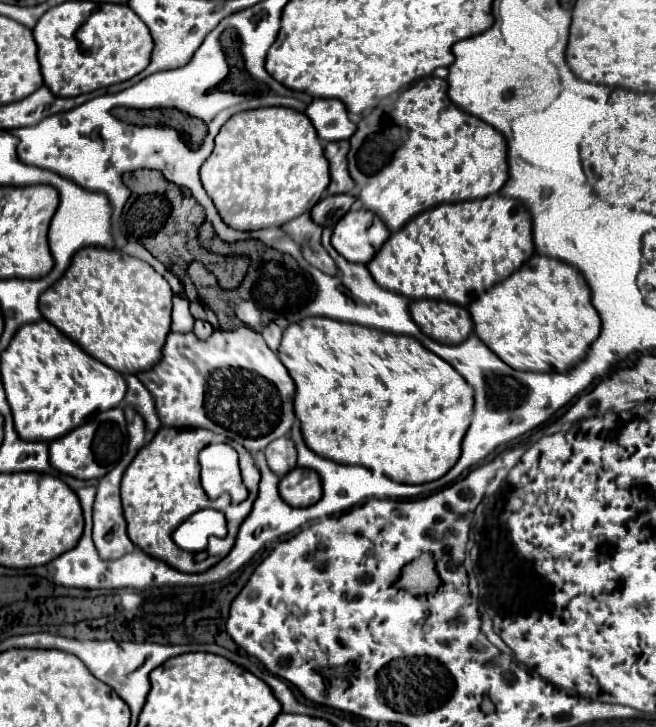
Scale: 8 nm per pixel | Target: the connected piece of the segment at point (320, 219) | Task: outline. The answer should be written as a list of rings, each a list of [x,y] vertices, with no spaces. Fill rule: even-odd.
[[[326,195],[314,205],[310,217],[322,227],[334,227],[348,213],[354,201],[354,195]]]

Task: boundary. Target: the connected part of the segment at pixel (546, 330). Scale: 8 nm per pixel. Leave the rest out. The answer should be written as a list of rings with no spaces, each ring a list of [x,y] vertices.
[[[534,255],[510,279],[494,285],[468,305],[478,337],[512,369],[566,373],[576,367],[600,335],[600,317],[590,303],[590,287],[578,269],[558,259]]]

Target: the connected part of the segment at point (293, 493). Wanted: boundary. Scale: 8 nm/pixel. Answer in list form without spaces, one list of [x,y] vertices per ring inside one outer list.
[[[296,467],[282,477],[280,495],[292,507],[310,507],[322,497],[322,479],[314,469]]]

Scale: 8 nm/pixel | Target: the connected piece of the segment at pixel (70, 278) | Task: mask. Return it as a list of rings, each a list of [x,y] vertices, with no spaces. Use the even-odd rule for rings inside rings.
[[[104,247],[80,249],[68,271],[46,293],[40,295],[40,313],[54,323],[68,339],[78,343],[88,355],[112,367],[118,373],[140,373],[158,363],[166,335],[170,333],[172,289],[168,281],[156,273],[148,263]]]

